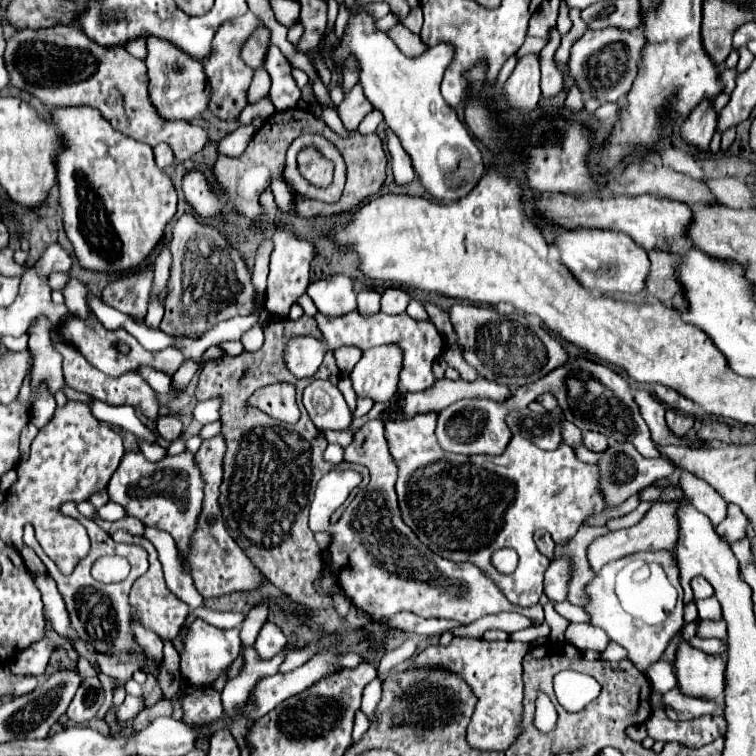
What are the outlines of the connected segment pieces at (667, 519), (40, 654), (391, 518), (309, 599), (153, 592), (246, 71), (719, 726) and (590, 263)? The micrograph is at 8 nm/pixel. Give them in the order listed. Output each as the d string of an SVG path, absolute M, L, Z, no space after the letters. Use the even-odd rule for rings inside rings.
M657 503L653 505L645 517L629 527L629 529L619 529L619 531L609 531L607 535L597 537L589 547L587 547L587 561L593 573L599 573L599 569L609 563L617 561L625 555L633 555L639 551L659 551L659 549L669 549L673 551L673 543L677 543L677 517L673 515L673 503Z
M45 619L45 635L47 635L47 639L33 643L31 647L23 649L19 655L13 655L13 659L9 661L13 673L17 673L17 675L43 675L47 661L49 661L49 655L53 653L55 647L65 649L68 657L77 662L80 657L78 651L51 627L51 623L47 619Z
M373 419L359 427L345 453L349 453L349 461L353 463L369 463L371 481L355 495L341 519L329 525L325 533L331 537L329 553L337 585L355 609L363 611L373 621L387 621L401 611L409 611L423 619L453 619L467 625L485 615L509 611L529 617L533 625L543 623L541 605L527 609L511 605L501 597L495 583L481 575L481 569L473 563L453 563L435 555L403 523L395 493L397 465L389 453L383 419Z
M301 315L299 319L289 319L289 317L271 317L271 319L269 319L269 323L267 323L267 327L265 327L265 343L263 343L263 347L261 347L259 351L255 351L255 353L243 351L243 353L241 353L241 355L237 355L237 357L231 357L231 355L223 355L223 357L221 357L219 361L207 361L207 363L203 365L203 369L199 371L199 381L197 381L197 391L195 391L195 397L197 397L197 401L207 401L207 399L213 399L213 397L215 397L215 399L221 399L221 409L219 409L219 413L221 413L221 435L223 435L223 439L225 439L227 451L225 451L225 459L223 459L223 483L221 483L219 505L221 505L221 509L223 509L223 519L225 519L225 525L227 525L227 531L229 531L229 535L231 535L231 537L233 537L233 539L237 541L237 545L239 545L239 547L243 549L243 553L245 553L245 555L247 555L247 557L251 559L251 563L253 563L253 565L255 565L255 567L259 569L259 571L261 571L261 575L263 575L263 577L267 577L267 579L269 579L269 581L271 581L271 583L273 583L275 587L279 587L279 589L281 589L281 591L283 591L283 593L285 593L287 597L291 597L293 601L297 601L297 603L301 603L301 605L305 605L305 607L309 607L309 609L331 609L331 607L333 607L333 601L331 601L331 597L327 597L327 595L321 595L321 593L317 593L317 591L313 589L313 579L317 579L317 577L319 577L319 573L321 573L321 551L319 551L319 547L317 547L317 543L315 543L315 539L313 539L313 531L309 529L307 517L309 517L309 505L311 505L311 501L313 501L315 485L317 485L317 481L319 481L319 479L321 479L321 477L323 477L325 473L329 473L329 471L333 469L333 465L329 465L329 463L325 463L325 461L323 461L323 451L325 451L325 447L329 445L329 443L327 443L327 439L325 439L325 435L323 435L323 433L321 433L321 431L319 431L319 429L317 429L317 427L315 427L315 425L313 425L313 423L309 421L309 415L307 415L307 411L305 411L305 409L301 409L301 407L303 407L303 405L301 405L301 393L303 393L303 389L307 387L307 381L309 381L309 379L297 379L297 377L295 377L295 375L293 375L293 373L291 373L291 371L289 371L287 367L285 367L285 363L283 363L283 359L281 359L285 343L287 343L287 341L289 341L289 339L291 339L293 335L297 335L297 333L305 333L305 335L321 335L321 331L319 331L319 327L317 327L317 321L315 321L313 317L307 317L307 315ZM277 381L289 381L289 383L293 383L293 385L297 387L297 391L299 391L299 409L301 409L301 419L297 421L297 425L287 425L287 423L281 423L281 421L273 421L273 417L269 417L269 415L265 415L263 411L259 411L259 409L255 409L255 407L251 407L251 405L249 405L249 397L251 397L251 395L255 393L255 389L259 389L259 387L263 387L263 385L269 385L269 383L277 383Z
M115 531L111 537L115 541L143 545L147 549L147 553L149 553L149 571L133 583L133 589L131 589L131 595L129 595L129 601L133 603L133 621L139 619L145 627L149 627L155 633L159 633L161 639L175 639L177 631L181 629L181 625L183 625L189 615L189 606L167 589L167 583L165 583L165 577L163 577L163 569L161 569L161 563L157 559L157 551L155 551L153 543L149 539L145 539L145 537L137 537L137 535L131 535L127 531Z
M245 13L241 17L235 17L235 19L221 23L215 37L213 37L211 55L207 55L203 59L205 77L207 77L207 83L211 87L209 111L219 121L225 121L225 123L239 121L239 115L247 105L247 89L249 89L251 79L253 79L253 69L243 63L239 53L241 53L241 43L245 43L245 39L251 35L251 31L255 31L259 25L261 25L261 21L251 13Z
M653 709L645 721L647 735L655 741L677 741L687 747L703 747L725 735L725 719L721 715L703 715L689 721L671 721L661 709Z
M571 229L557 237L561 263L579 279L585 289L597 293L643 293L649 277L649 257L643 247L637 247L629 235L607 229Z

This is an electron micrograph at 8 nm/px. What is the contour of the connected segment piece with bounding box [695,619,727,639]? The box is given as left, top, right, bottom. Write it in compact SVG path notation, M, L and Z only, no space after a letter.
M695 619L697 625L697 637L727 637L725 633L717 633L717 623L713 621L703 621L703 619Z

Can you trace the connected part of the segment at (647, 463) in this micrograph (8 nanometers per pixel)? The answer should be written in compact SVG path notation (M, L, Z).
M617 443L599 453L597 467L599 467L599 491L605 501L605 507L619 507L633 493L641 491L643 487L649 487L657 479L667 479L675 473L675 465L669 459L665 457L647 459L631 443Z

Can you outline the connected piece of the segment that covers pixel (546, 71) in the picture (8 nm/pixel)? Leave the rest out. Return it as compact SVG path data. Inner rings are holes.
M557 29L551 31L551 41L541 49L539 53L539 65L541 65L541 101L551 99L557 95L557 91L561 91L563 87L563 75L557 69L557 65L553 63L553 55L557 49Z

